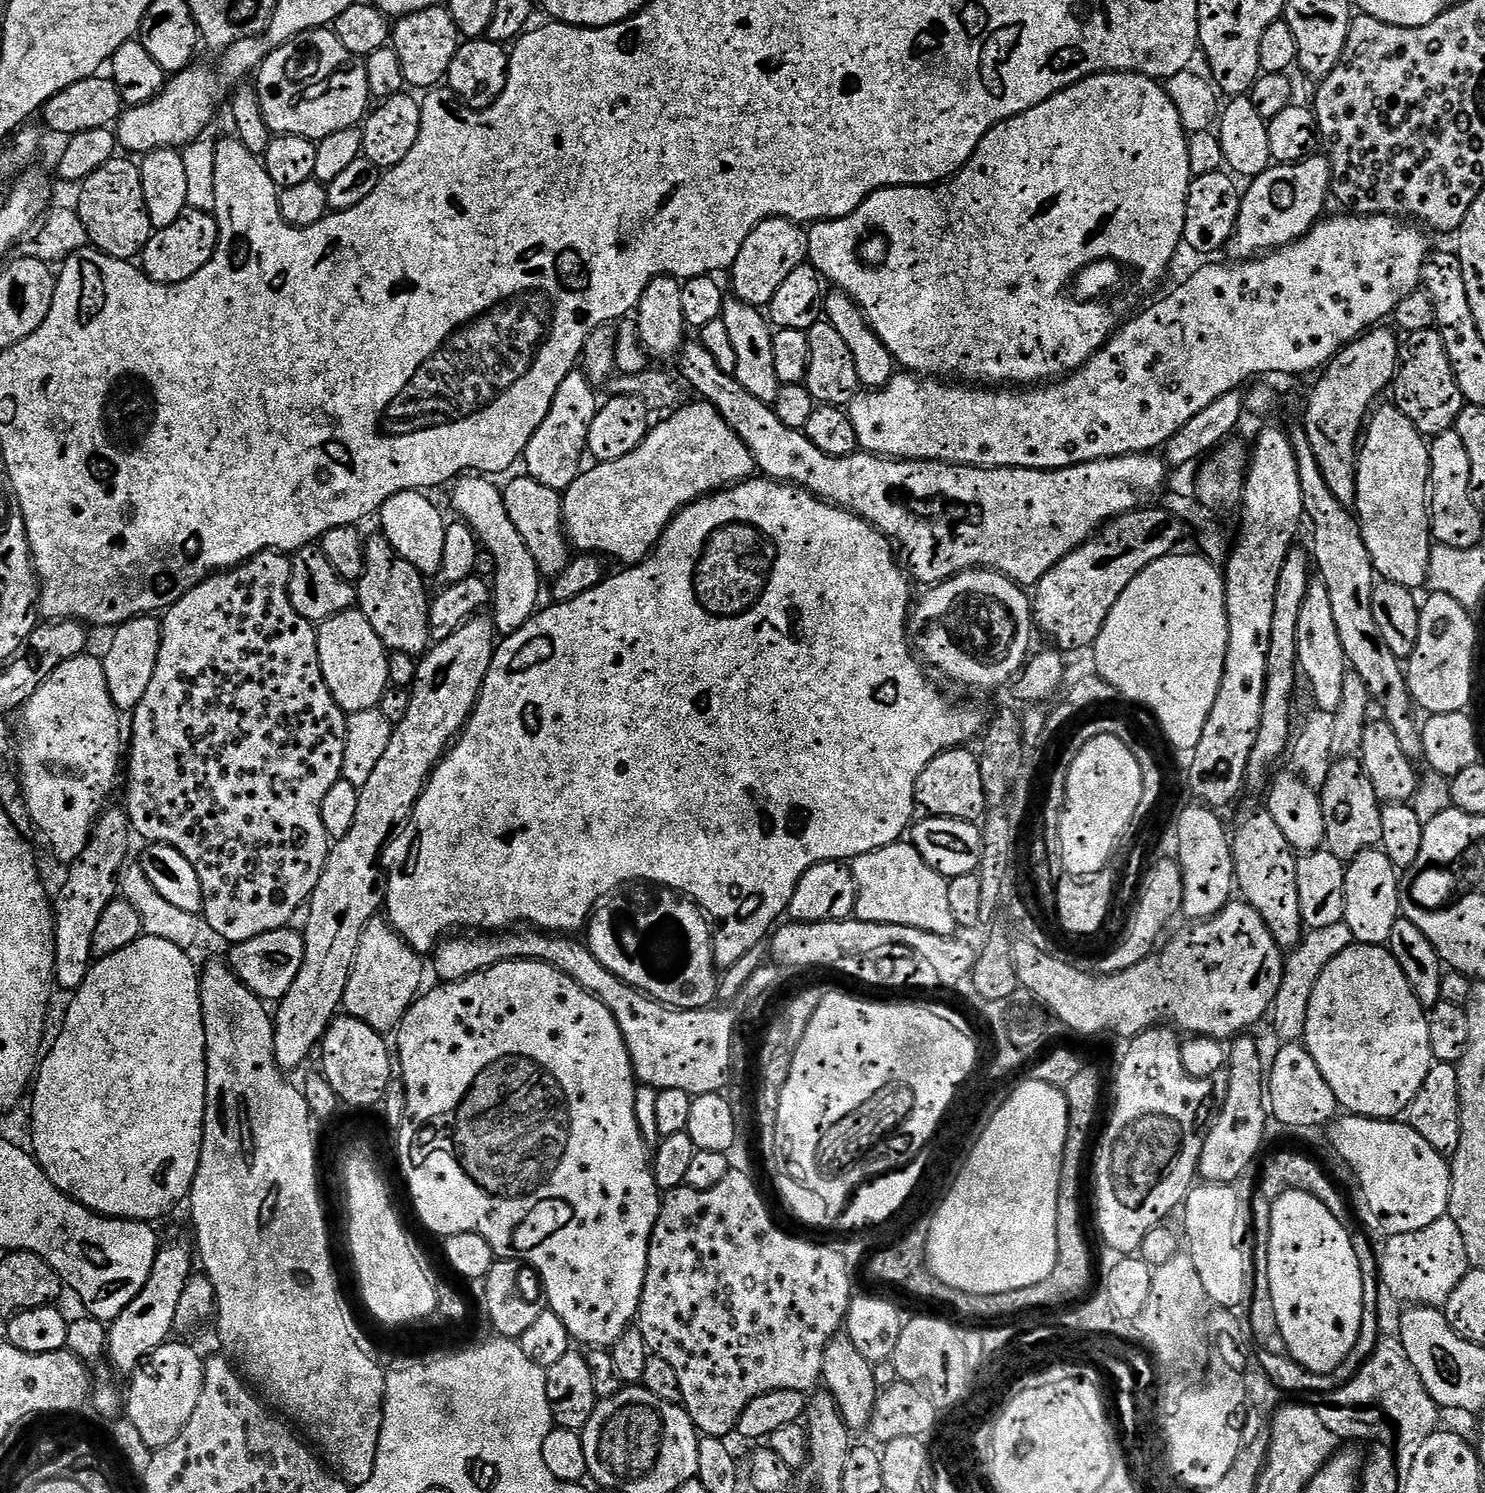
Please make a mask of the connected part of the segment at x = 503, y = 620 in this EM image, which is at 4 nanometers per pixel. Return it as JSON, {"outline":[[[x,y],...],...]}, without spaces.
{"outline":[[[465,474],[451,485],[452,508],[460,512],[459,519],[471,528],[477,538],[479,547],[494,558],[495,573],[490,584],[494,589],[494,628],[501,637],[517,632],[526,622],[530,622],[538,611],[536,603],[540,600],[540,583],[542,577],[538,570],[538,562],[534,562],[534,554],[518,534],[514,522],[510,522],[510,514],[506,514],[506,502],[501,485],[491,484],[484,474]]]}

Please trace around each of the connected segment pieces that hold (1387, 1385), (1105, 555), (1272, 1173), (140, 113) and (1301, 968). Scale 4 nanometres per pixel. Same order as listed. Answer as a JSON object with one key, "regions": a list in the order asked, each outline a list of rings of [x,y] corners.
{"regions":[[[[1381,1335],[1371,1353],[1359,1368],[1364,1372],[1376,1372],[1376,1400],[1383,1403],[1383,1407],[1394,1416],[1394,1420],[1400,1424],[1402,1430],[1402,1446],[1396,1450],[1397,1468],[1402,1476],[1408,1474],[1413,1465],[1412,1446],[1414,1444],[1424,1444],[1430,1434],[1439,1429],[1440,1415],[1442,1410],[1430,1397],[1425,1384],[1418,1375],[1418,1370],[1414,1369],[1414,1362],[1410,1361],[1410,1356],[1406,1353],[1406,1348],[1402,1346],[1399,1337],[1395,1335]]],[[[1141,506],[1135,512],[1127,512],[1109,520],[1095,536],[1066,554],[1035,584],[1034,595],[1031,597],[1035,627],[1039,635],[1041,632],[1049,640],[1047,643],[1061,653],[1069,654],[1068,652],[1076,652],[1079,648],[1091,649],[1122,590],[1126,590],[1126,586],[1130,586],[1130,582],[1134,582],[1134,578],[1146,566],[1158,562],[1164,556],[1173,555],[1179,549],[1176,547],[1184,540],[1186,525],[1161,506],[1148,507]]],[[[1280,1152],[1268,1160],[1268,1173],[1256,1192],[1256,1200],[1251,1201],[1252,1205],[1252,1227],[1254,1229],[1254,1294],[1252,1301],[1269,1300],[1270,1298],[1270,1270],[1268,1269],[1268,1247],[1270,1246],[1270,1218],[1272,1217],[1272,1202],[1281,1192],[1287,1192],[1290,1188],[1300,1188],[1303,1192],[1315,1192],[1319,1195],[1322,1203],[1336,1206],[1340,1200],[1340,1192],[1336,1184],[1311,1160],[1300,1152]]],[[[193,63],[175,73],[149,104],[128,108],[120,113],[114,131],[121,149],[129,148],[139,154],[147,154],[159,148],[180,150],[207,133],[204,131],[208,123],[216,116],[216,100],[224,96],[224,84],[216,77],[214,69],[200,63]]],[[[1335,924],[1323,927],[1322,930],[1307,931],[1296,948],[1287,955],[1282,985],[1279,987],[1272,1011],[1272,1030],[1281,1041],[1296,1042],[1303,1037],[1310,995],[1313,994],[1319,975],[1333,958],[1353,943],[1355,940],[1350,928],[1345,924]]]]}

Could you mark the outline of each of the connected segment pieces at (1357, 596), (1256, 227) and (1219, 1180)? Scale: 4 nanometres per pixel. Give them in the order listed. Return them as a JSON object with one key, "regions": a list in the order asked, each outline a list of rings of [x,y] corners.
{"regions":[[[[1302,430],[1291,433],[1292,444],[1296,448],[1298,478],[1302,482],[1302,502],[1307,523],[1312,523],[1312,548],[1310,556],[1314,568],[1320,571],[1319,579],[1329,591],[1331,612],[1334,613],[1335,625],[1345,650],[1347,667],[1358,674],[1366,684],[1371,699],[1382,711],[1383,719],[1398,734],[1398,746],[1402,746],[1406,758],[1419,761],[1424,754],[1418,720],[1412,717],[1414,701],[1408,692],[1408,678],[1401,657],[1386,646],[1378,622],[1374,622],[1374,590],[1378,583],[1376,569],[1366,550],[1366,542],[1360,533],[1360,525],[1353,513],[1330,494],[1326,478],[1320,473],[1314,450],[1308,441],[1308,435]]],[[[1313,154],[1307,160],[1299,160],[1297,164],[1276,164],[1265,170],[1262,175],[1253,177],[1249,184],[1249,188],[1241,195],[1236,232],[1225,248],[1226,254],[1229,254],[1227,257],[1236,262],[1275,252],[1295,240],[1301,240],[1325,215],[1324,203],[1330,200],[1332,171],[1323,155]]],[[[1248,1034],[1235,1037],[1226,1052],[1228,1084],[1224,1088],[1224,1109],[1213,1122],[1212,1129],[1209,1132],[1207,1129],[1198,1169],[1199,1179],[1209,1184],[1236,1184],[1239,1176],[1255,1162],[1270,1125],[1270,1108],[1266,1103],[1266,1069],[1260,1057],[1261,1045],[1250,1037]]]]}

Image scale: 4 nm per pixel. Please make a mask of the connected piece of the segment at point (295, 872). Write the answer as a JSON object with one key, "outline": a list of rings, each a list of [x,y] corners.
{"outline":[[[275,550],[259,552],[258,555],[247,560],[245,564],[240,564],[234,569],[225,570],[215,576],[209,576],[207,580],[204,580],[198,586],[194,586],[194,590],[187,592],[178,603],[167,609],[162,616],[162,627],[160,629],[162,642],[158,650],[158,666],[154,666],[154,679],[150,682],[150,687],[146,690],[146,694],[142,694],[142,702],[138,702],[138,706],[131,713],[132,749],[129,752],[127,749],[126,752],[126,764],[128,760],[128,804],[126,803],[126,811],[131,831],[135,835],[137,832],[144,839],[144,842],[165,844],[174,850],[178,850],[178,854],[182,854],[182,858],[186,858],[186,862],[190,862],[194,866],[195,872],[198,873],[198,882],[202,882],[202,890],[204,891],[203,923],[208,923],[222,939],[229,940],[229,945],[232,946],[246,942],[255,936],[261,936],[267,932],[273,932],[291,925],[294,910],[298,910],[298,906],[308,903],[312,891],[318,886],[318,878],[322,878],[322,870],[326,866],[326,858],[330,847],[326,826],[322,826],[322,798],[326,798],[326,793],[329,792],[330,786],[334,786],[334,782],[342,779],[341,772],[343,770],[343,751],[346,750],[348,716],[336,705],[324,681],[324,675],[320,669],[320,659],[318,658],[317,629],[314,627],[313,621],[302,618],[302,614],[298,614],[298,610],[294,610],[294,606],[290,602],[288,583],[290,582],[291,573],[292,562],[285,553]]]}

